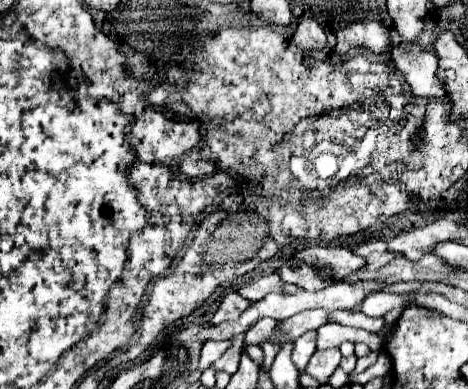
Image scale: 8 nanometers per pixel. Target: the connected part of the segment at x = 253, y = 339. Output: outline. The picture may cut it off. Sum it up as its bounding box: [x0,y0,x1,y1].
[244,318,276,344]

